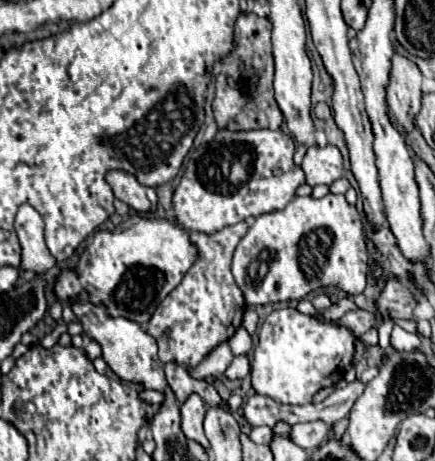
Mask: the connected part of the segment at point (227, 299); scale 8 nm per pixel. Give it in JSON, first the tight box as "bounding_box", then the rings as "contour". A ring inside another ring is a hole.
{"bounding_box":[147,222,247,366],"contour":[[[239,222],[213,234],[191,234],[191,242],[199,248],[201,256],[191,266],[181,284],[157,306],[151,320],[147,322],[147,332],[157,340],[159,358],[163,362],[197,366],[213,348],[227,342],[241,326],[245,300],[231,274],[231,258],[245,232],[247,224]]]}

